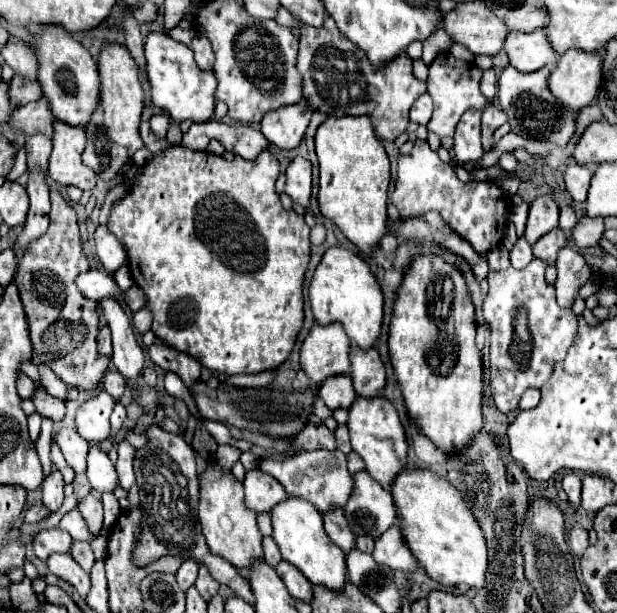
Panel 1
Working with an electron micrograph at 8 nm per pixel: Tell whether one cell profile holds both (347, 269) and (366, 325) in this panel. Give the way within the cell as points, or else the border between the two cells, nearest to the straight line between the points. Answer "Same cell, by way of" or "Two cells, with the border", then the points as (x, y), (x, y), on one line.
Same cell, by way of (353, 297)

